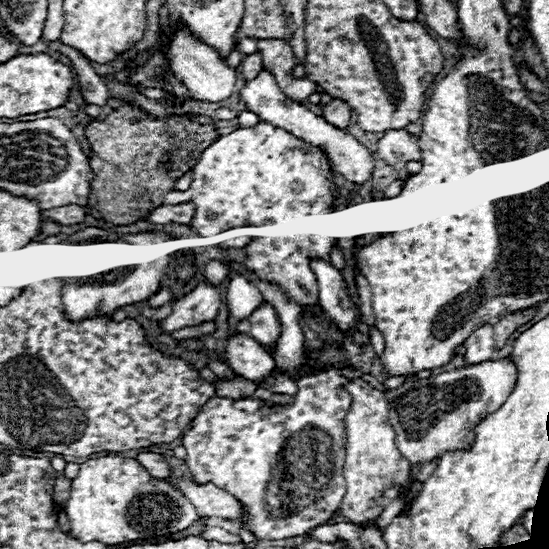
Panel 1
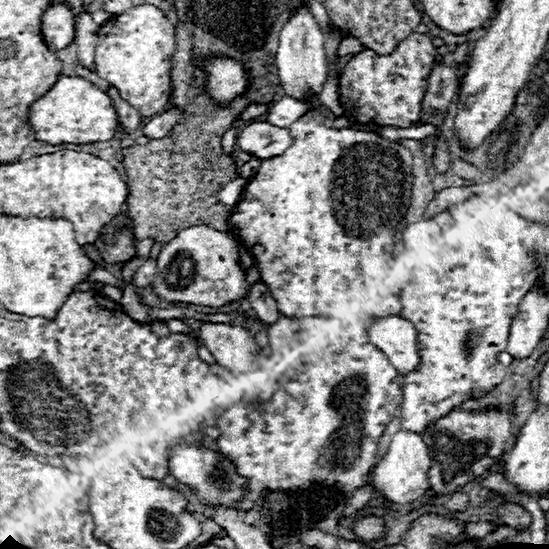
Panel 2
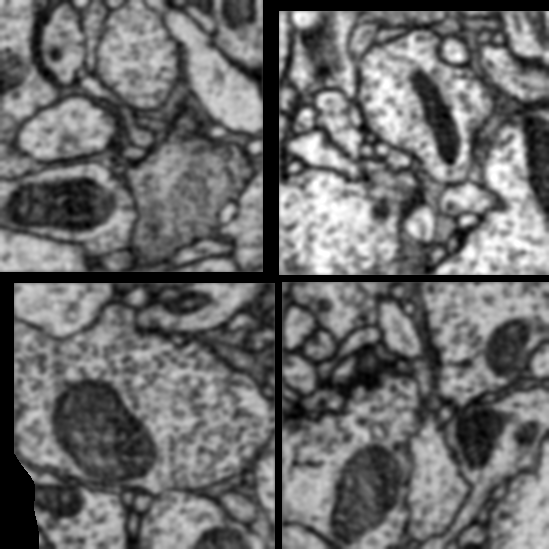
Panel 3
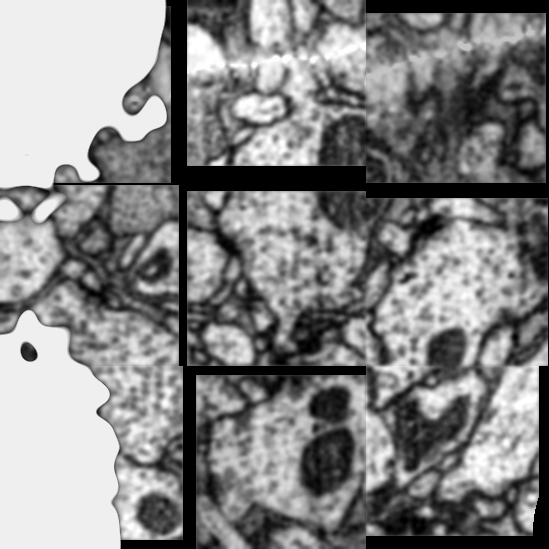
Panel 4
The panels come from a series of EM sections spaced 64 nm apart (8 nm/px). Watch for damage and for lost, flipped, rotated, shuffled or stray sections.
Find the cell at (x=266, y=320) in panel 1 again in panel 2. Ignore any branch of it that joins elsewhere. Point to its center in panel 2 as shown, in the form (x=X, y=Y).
(x=265, y=306)

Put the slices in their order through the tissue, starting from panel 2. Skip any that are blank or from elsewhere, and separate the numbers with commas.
2, 4, 3, 1

